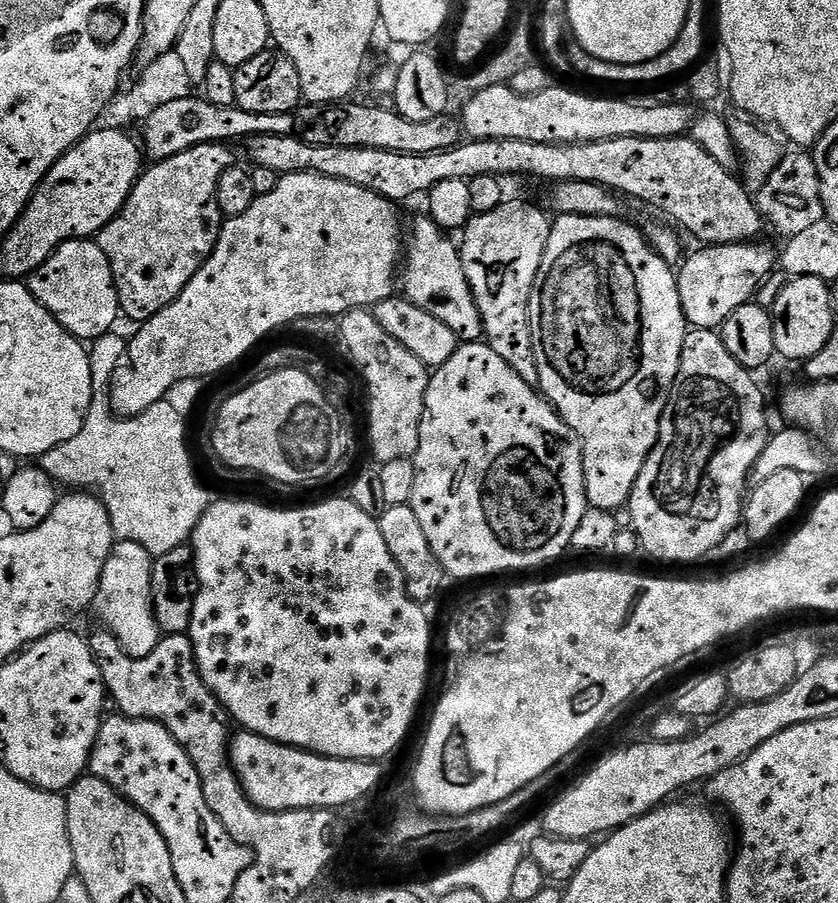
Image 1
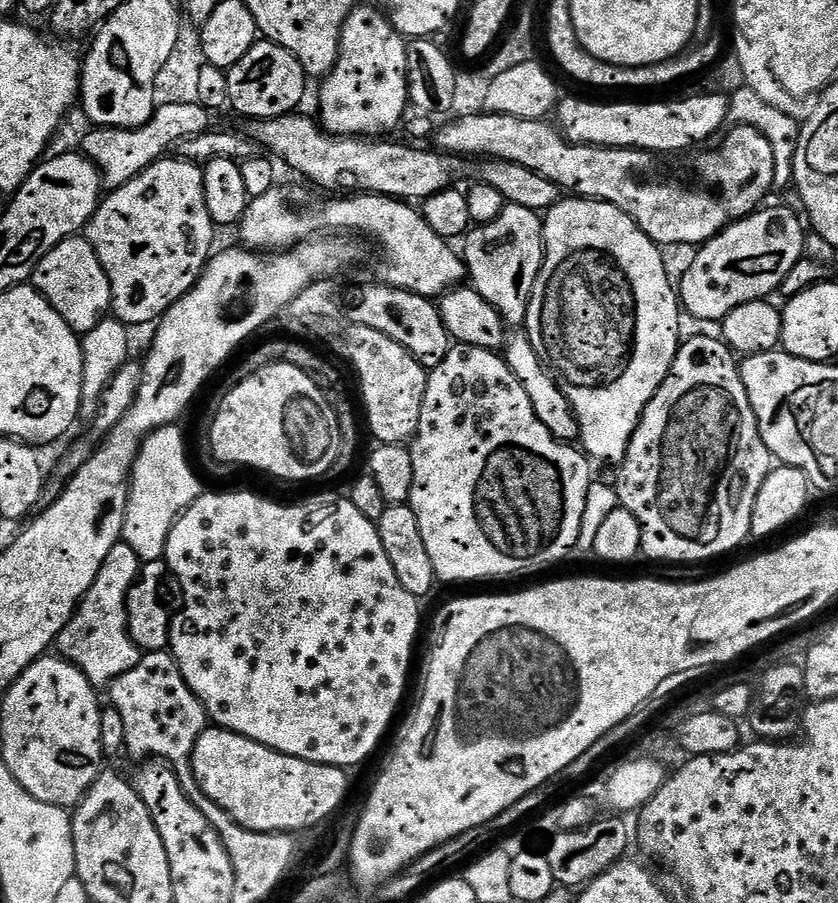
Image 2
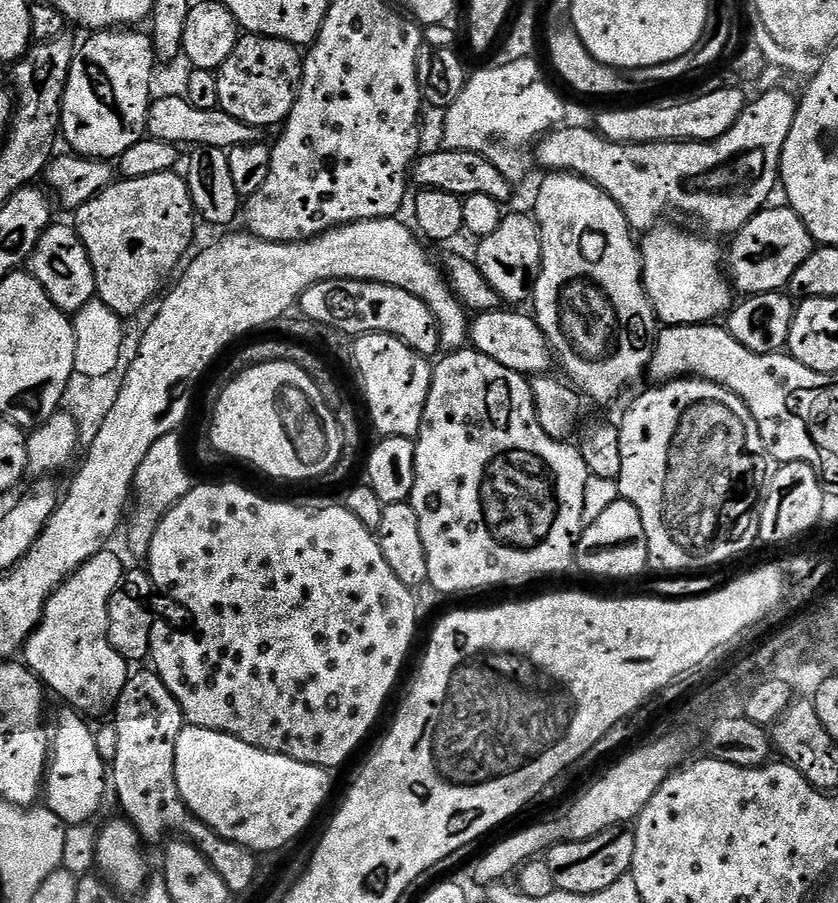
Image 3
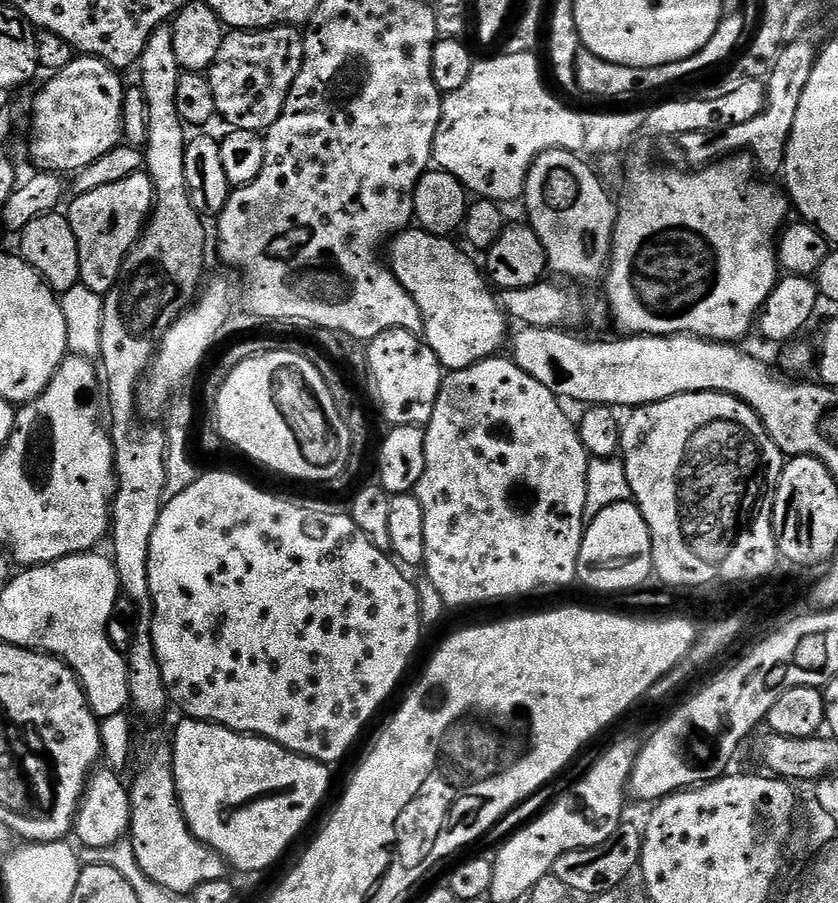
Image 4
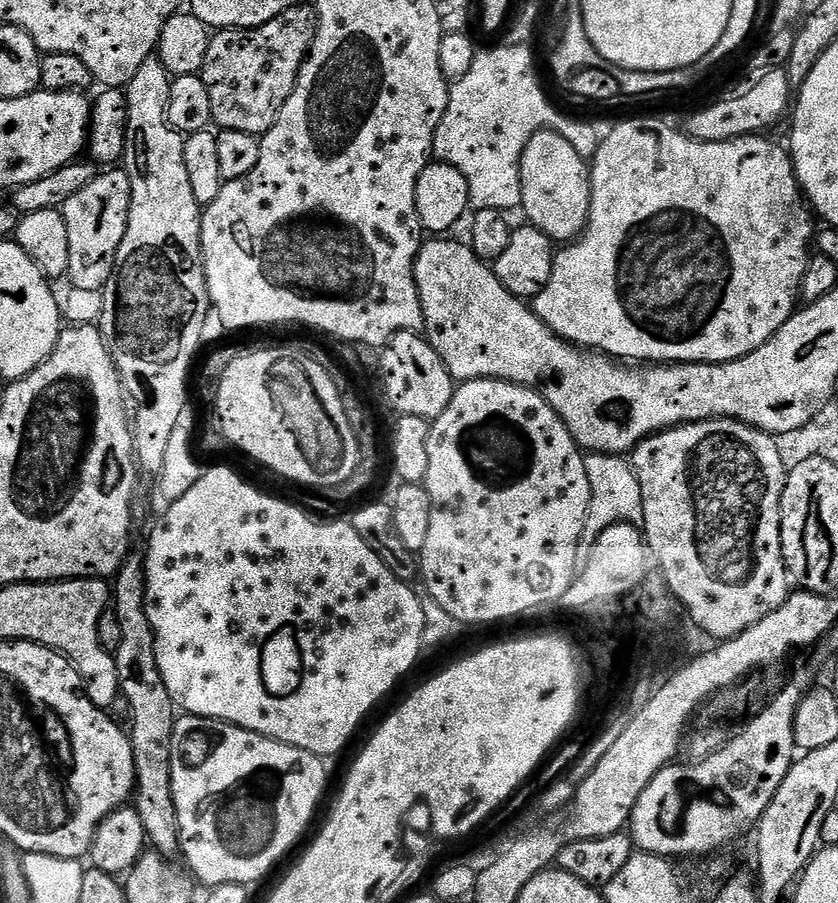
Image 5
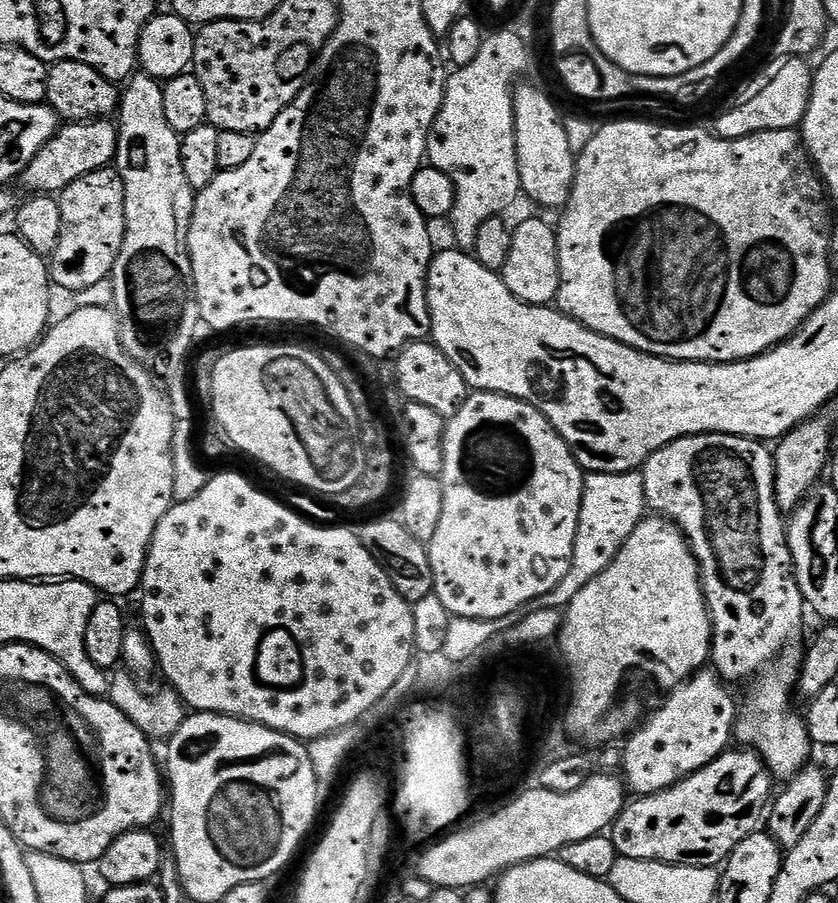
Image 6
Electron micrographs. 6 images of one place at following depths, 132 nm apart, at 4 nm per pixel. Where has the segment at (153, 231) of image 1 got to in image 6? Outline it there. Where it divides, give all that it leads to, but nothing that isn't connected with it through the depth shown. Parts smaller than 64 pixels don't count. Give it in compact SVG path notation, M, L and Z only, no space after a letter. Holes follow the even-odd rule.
M115 167L94 170L59 193L62 234L50 257L50 280L69 294L109 279L126 234L126 194Z

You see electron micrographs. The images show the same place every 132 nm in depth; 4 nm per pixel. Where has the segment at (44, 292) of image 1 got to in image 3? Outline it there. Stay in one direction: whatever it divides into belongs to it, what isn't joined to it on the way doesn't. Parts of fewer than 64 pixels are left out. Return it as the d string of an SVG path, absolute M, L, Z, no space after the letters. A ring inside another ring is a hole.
M53 223L42 234L38 246L32 251L30 271L46 294L65 314L75 314L90 301L97 299L96 274L90 254L71 223Z

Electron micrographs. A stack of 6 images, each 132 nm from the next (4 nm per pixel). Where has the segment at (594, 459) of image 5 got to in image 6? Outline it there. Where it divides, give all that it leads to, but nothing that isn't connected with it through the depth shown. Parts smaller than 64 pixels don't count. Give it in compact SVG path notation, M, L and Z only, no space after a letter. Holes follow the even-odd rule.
M589 472L584 477L584 489L582 490L582 506L578 514L578 528L574 538L574 550L572 560L568 563L566 574L558 586L533 601L536 609L565 609L568 603L608 565L622 550L622 546L634 534L634 526L644 519L648 499L644 489L644 473L635 472Z

